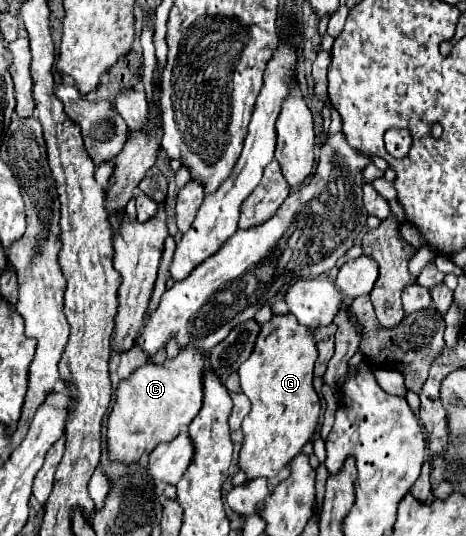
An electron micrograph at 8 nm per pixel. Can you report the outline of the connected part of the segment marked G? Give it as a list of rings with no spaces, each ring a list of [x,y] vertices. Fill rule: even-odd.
[[[292,313],[288,315],[274,315],[266,325],[262,325],[262,331],[256,339],[256,347],[248,361],[238,369],[240,373],[240,387],[242,393],[250,399],[252,409],[242,421],[242,433],[244,443],[240,447],[238,467],[246,473],[246,481],[264,477],[268,479],[268,491],[272,491],[278,483],[282,483],[288,473],[288,463],[302,451],[302,447],[312,439],[312,433],[318,425],[320,417],[320,399],[312,387],[312,369],[316,361],[316,341],[312,339],[312,333],[308,327],[300,325]]]

